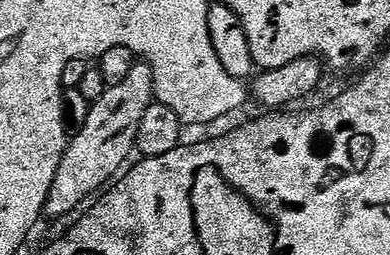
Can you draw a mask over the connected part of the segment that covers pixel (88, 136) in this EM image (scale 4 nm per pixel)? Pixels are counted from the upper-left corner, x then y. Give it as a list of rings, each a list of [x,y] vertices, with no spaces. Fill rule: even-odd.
[[[139,60],[135,68],[131,68],[131,76],[127,76],[127,80],[114,86],[106,86],[103,96],[99,96],[99,100],[91,103],[87,122],[79,133],[68,139],[63,156],[59,160],[59,172],[55,172],[55,180],[51,184],[51,192],[47,196],[45,205],[44,217],[46,219],[61,218],[64,214],[71,213],[88,194],[96,195],[126,169],[127,163],[135,154],[139,136],[139,120],[143,120],[143,112],[147,112],[147,108],[155,101],[154,88],[153,70],[148,62]]]

